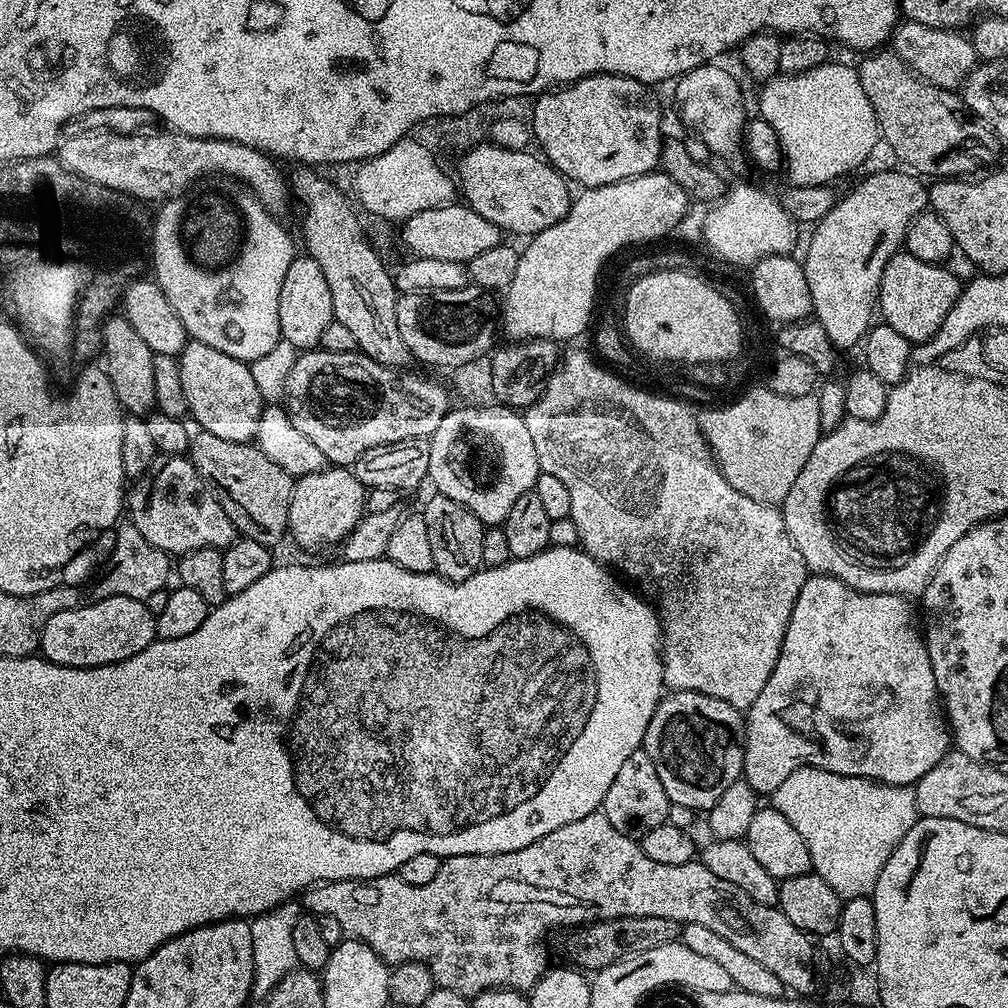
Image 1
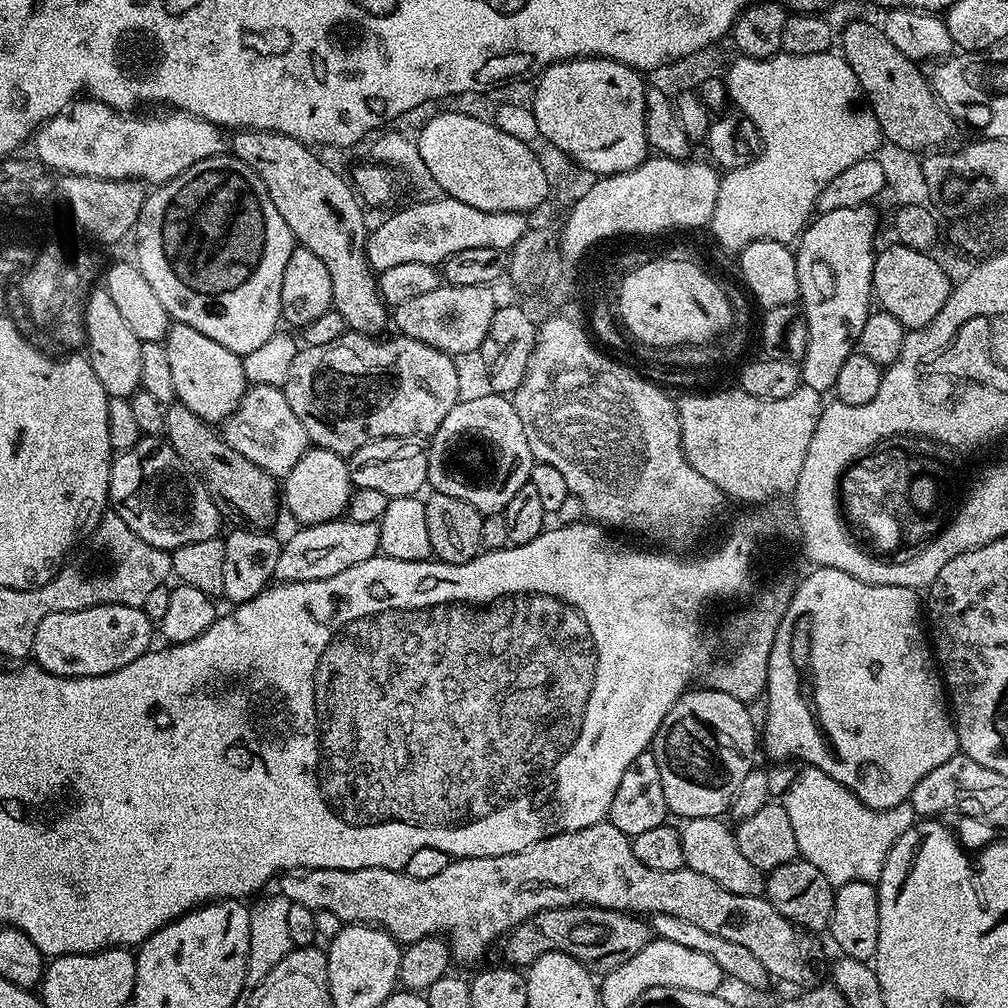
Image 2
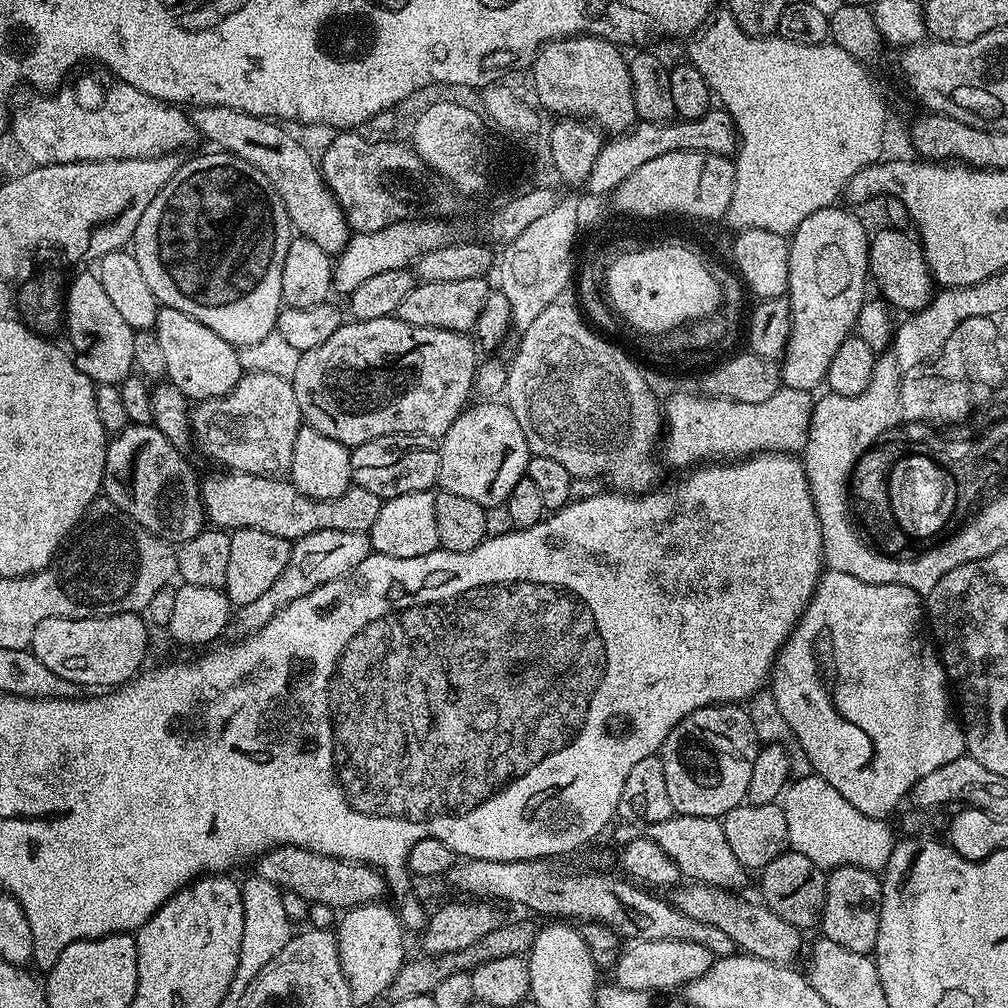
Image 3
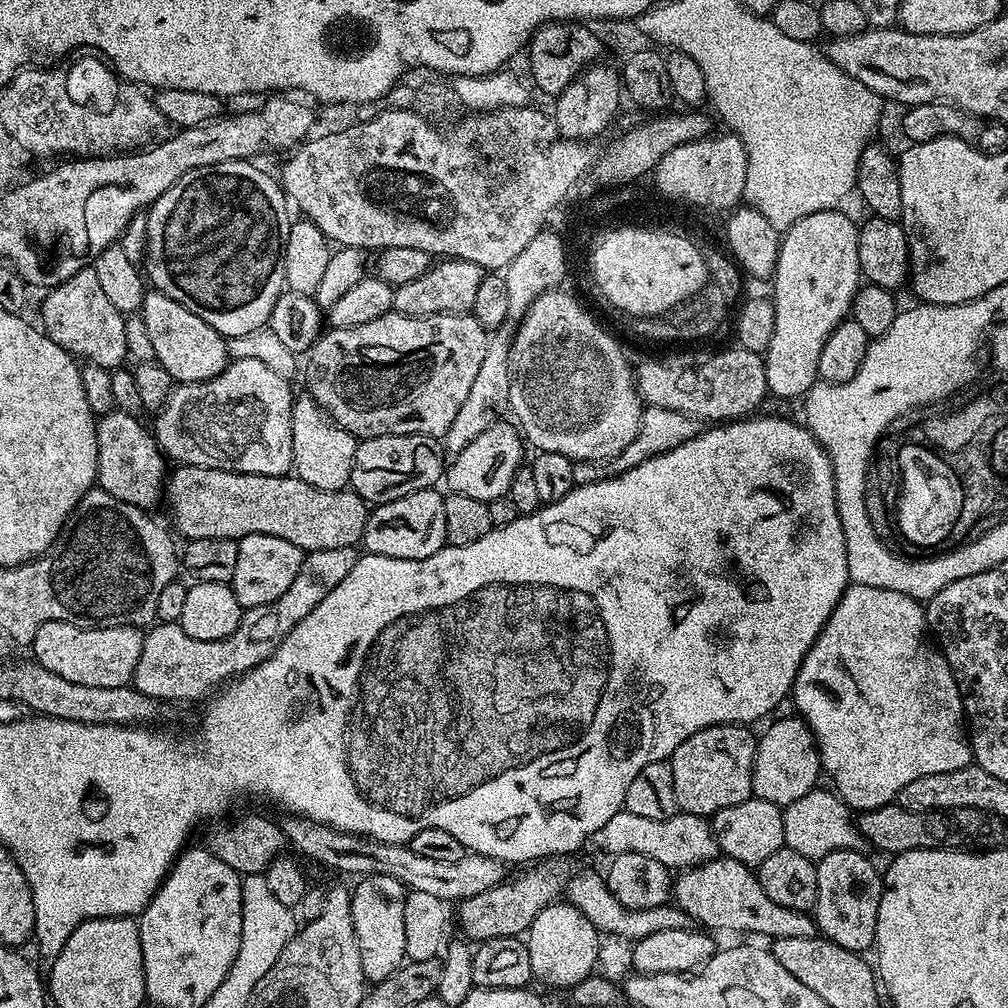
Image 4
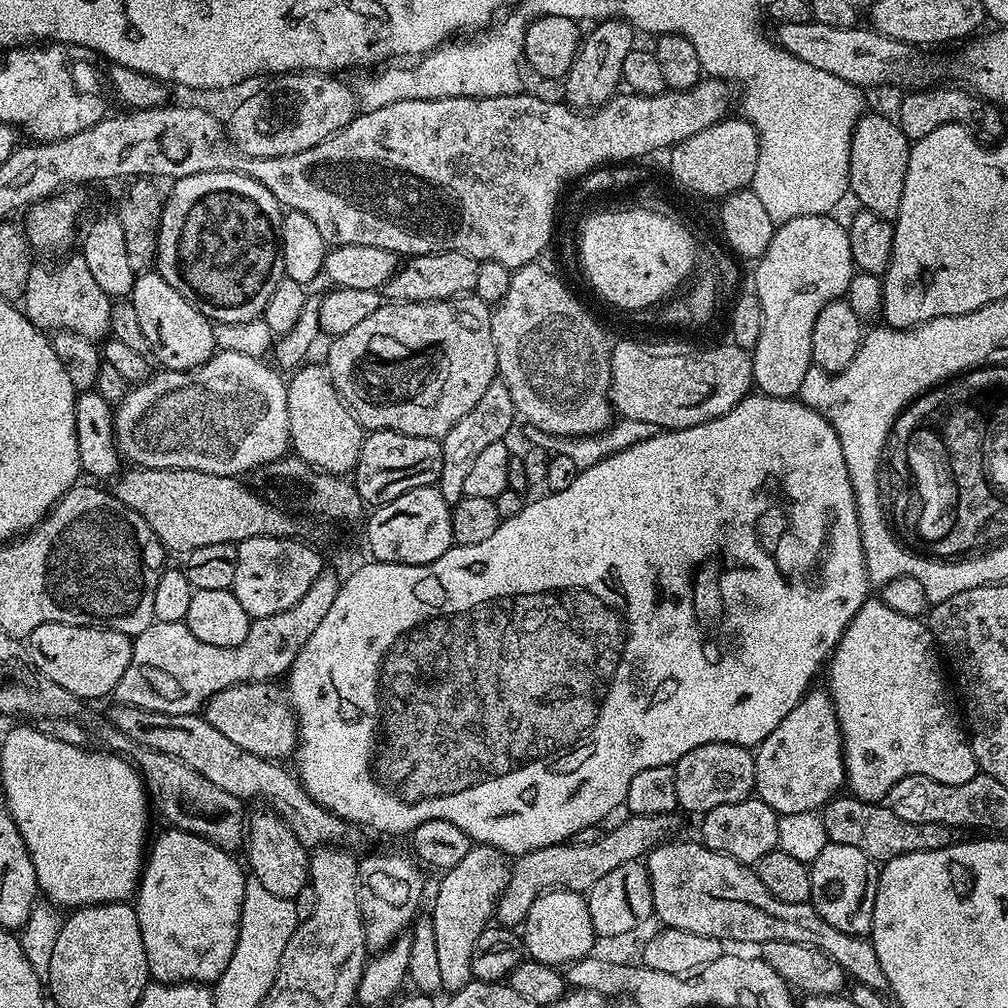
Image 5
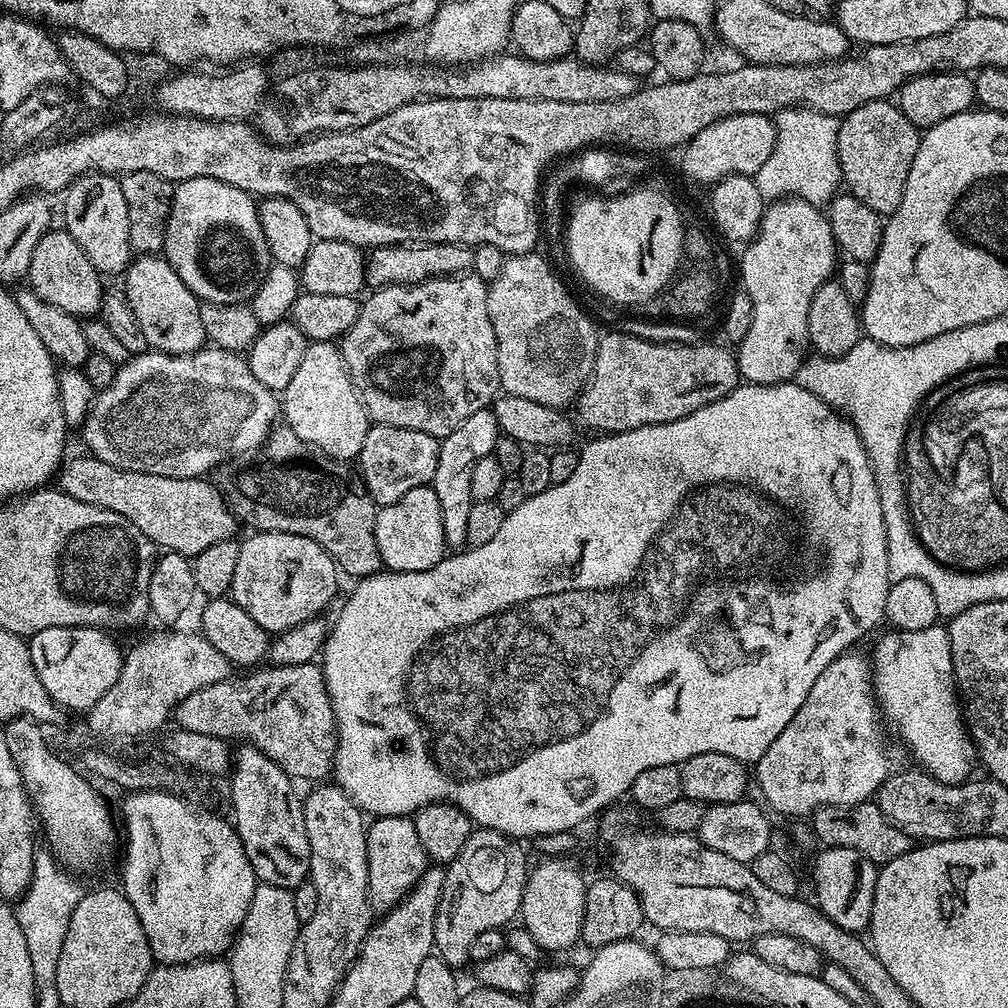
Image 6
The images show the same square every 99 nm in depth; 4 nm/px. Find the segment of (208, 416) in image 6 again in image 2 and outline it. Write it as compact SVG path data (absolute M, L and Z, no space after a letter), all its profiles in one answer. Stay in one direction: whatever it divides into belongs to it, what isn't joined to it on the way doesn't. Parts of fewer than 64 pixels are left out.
M261 384L249 387L245 391L240 405L228 415L227 420L223 421L222 435L230 446L234 446L234 450L238 450L238 454L242 454L242 458L250 458L254 466L262 466L262 470L266 470L271 476L277 478L288 476L290 470L294 470L295 464L298 463L298 458L302 458L302 454L310 447L302 422L298 422L294 410L290 410L290 402L286 402L284 389Z

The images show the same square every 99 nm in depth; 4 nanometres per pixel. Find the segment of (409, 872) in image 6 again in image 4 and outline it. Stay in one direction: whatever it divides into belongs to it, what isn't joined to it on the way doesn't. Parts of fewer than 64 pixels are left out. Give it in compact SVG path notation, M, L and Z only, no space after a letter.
M365 876L355 884L352 917L358 938L358 958L362 958L362 974L368 982L385 980L406 963L406 889L398 878L389 876Z

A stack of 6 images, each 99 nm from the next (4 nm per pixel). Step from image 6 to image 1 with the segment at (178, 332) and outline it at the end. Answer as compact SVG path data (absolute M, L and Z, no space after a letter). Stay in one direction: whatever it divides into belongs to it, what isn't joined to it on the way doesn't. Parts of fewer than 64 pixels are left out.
M189 339L178 357L182 374L182 390L186 394L188 411L191 419L196 419L201 429L218 438L226 438L226 442L249 443L256 435L257 422L260 420L262 401L258 394L258 386L254 386L254 374L245 361L230 358L230 354L222 354L222 350L214 350L214 346L206 346L202 342Z

